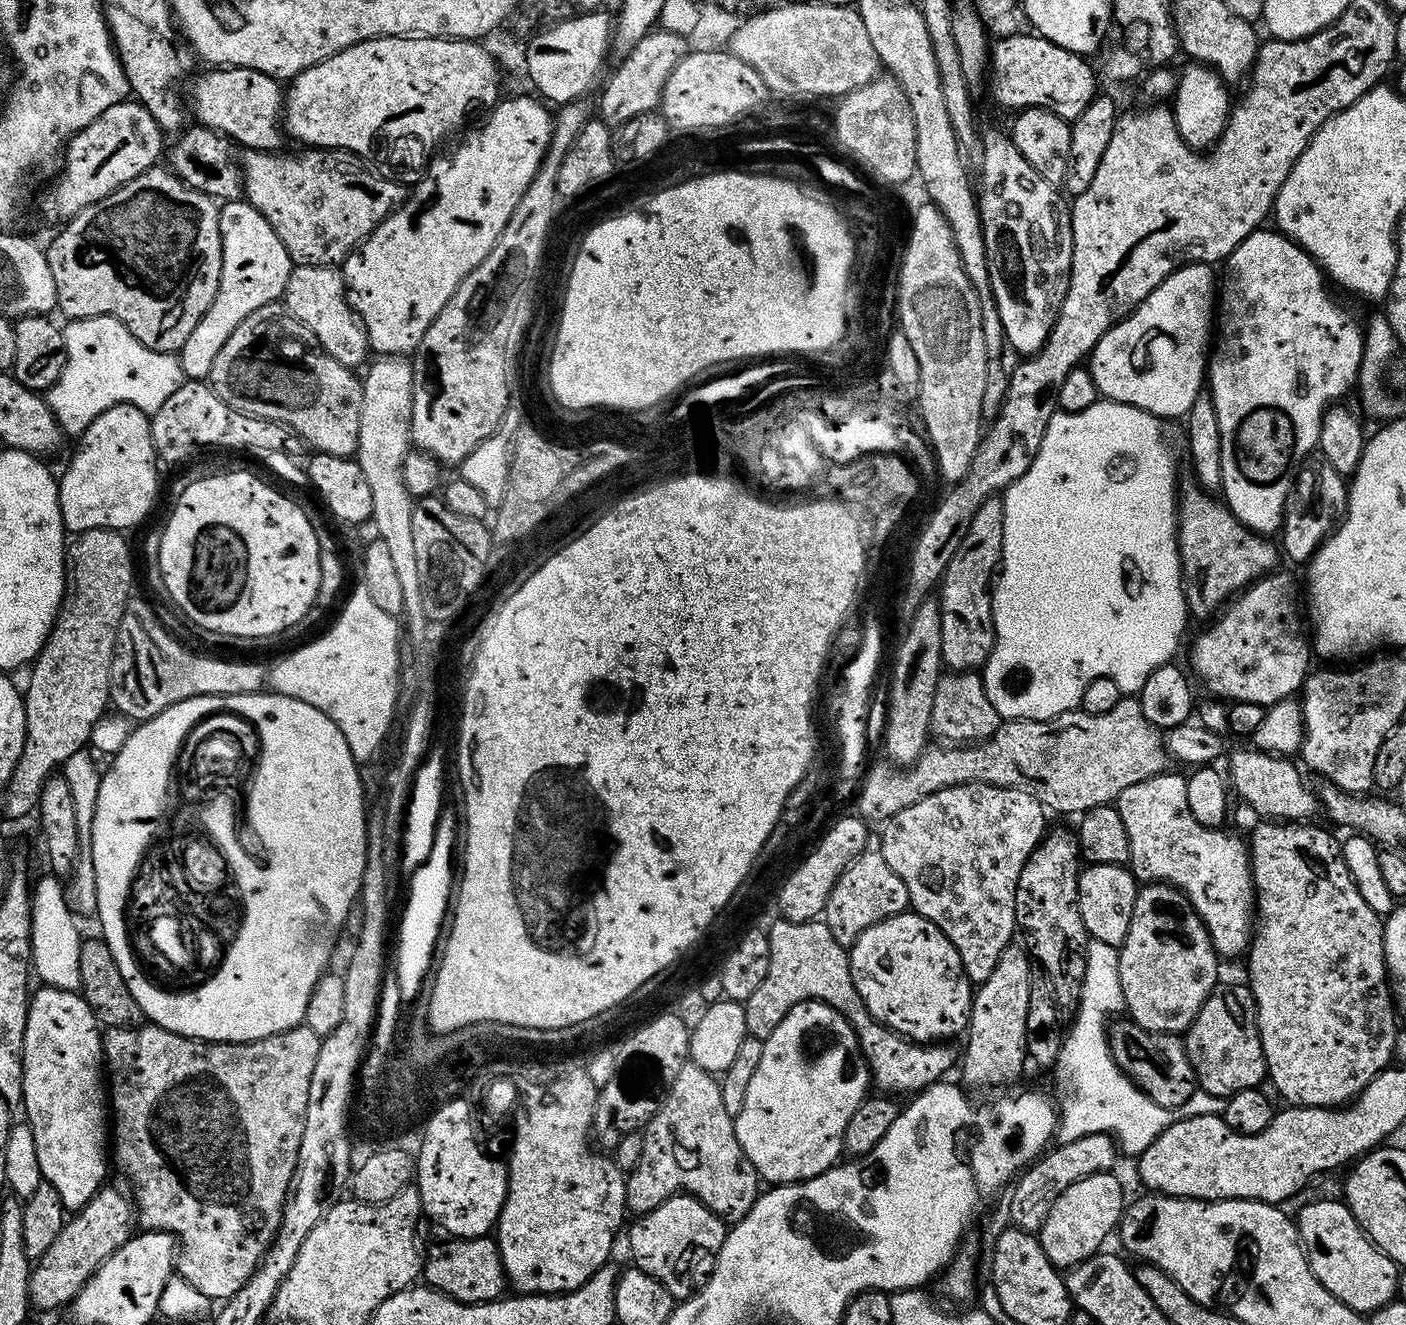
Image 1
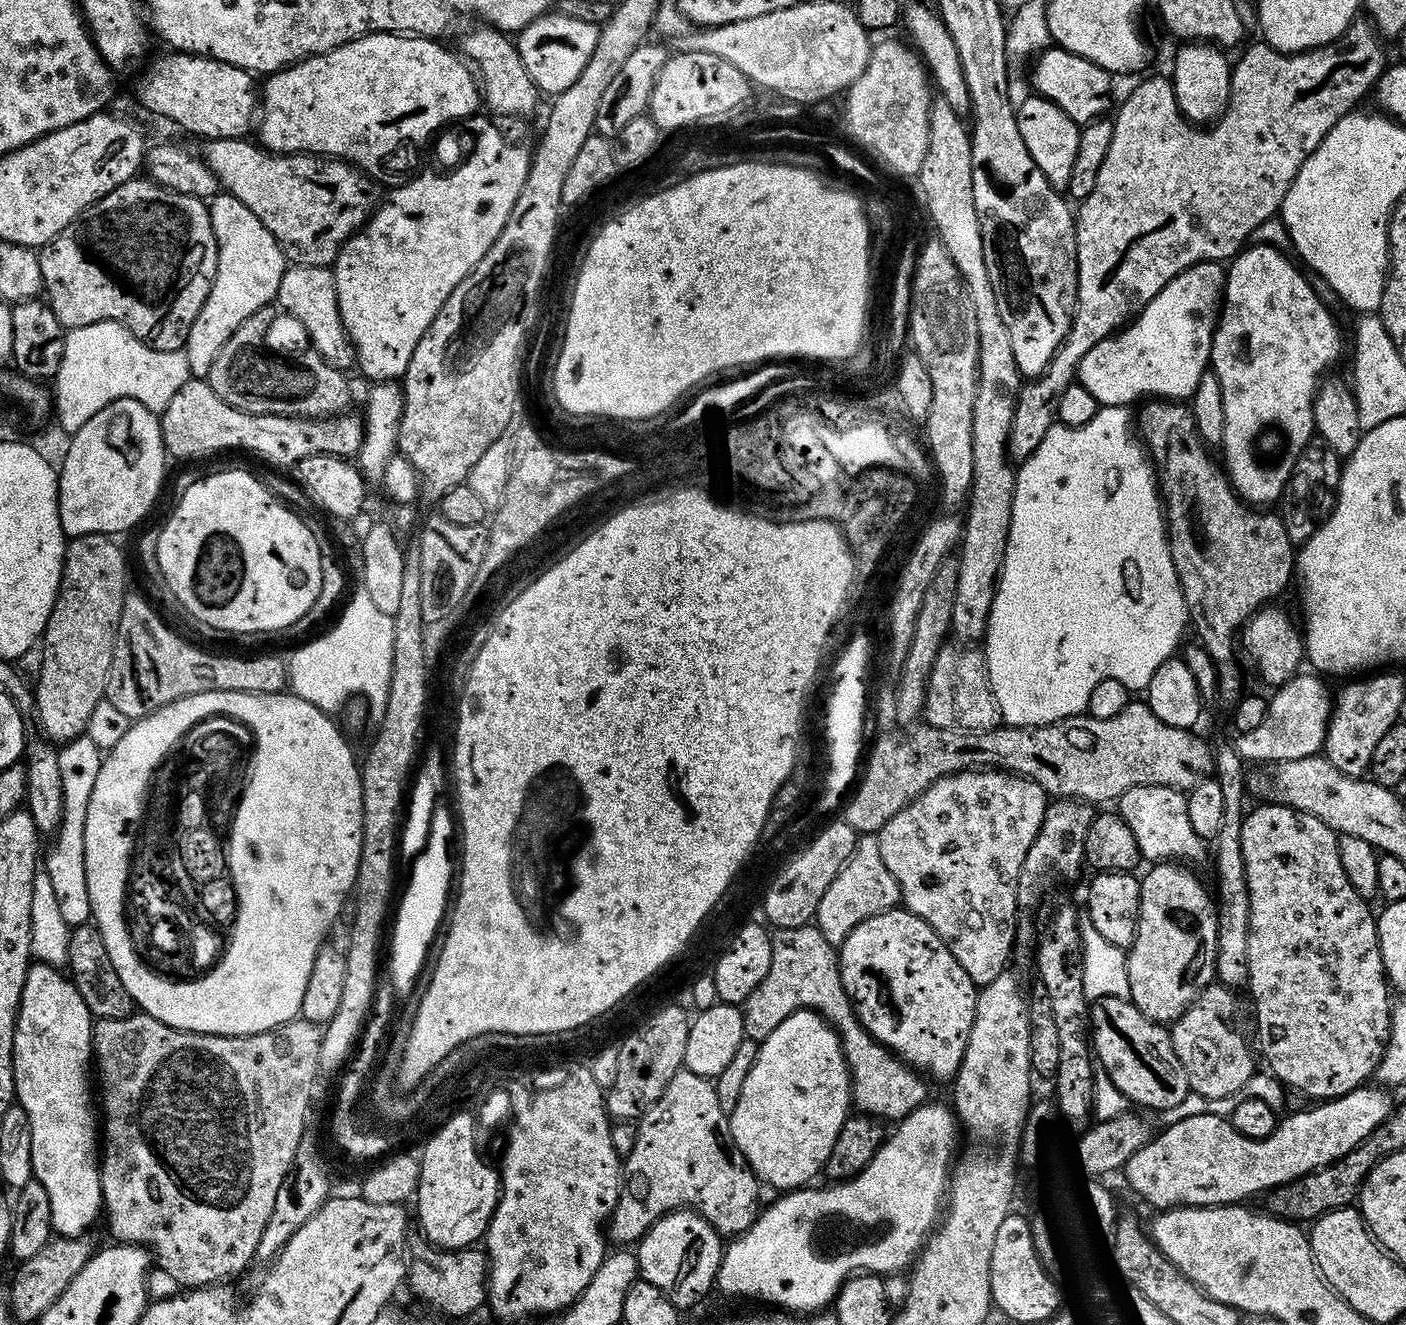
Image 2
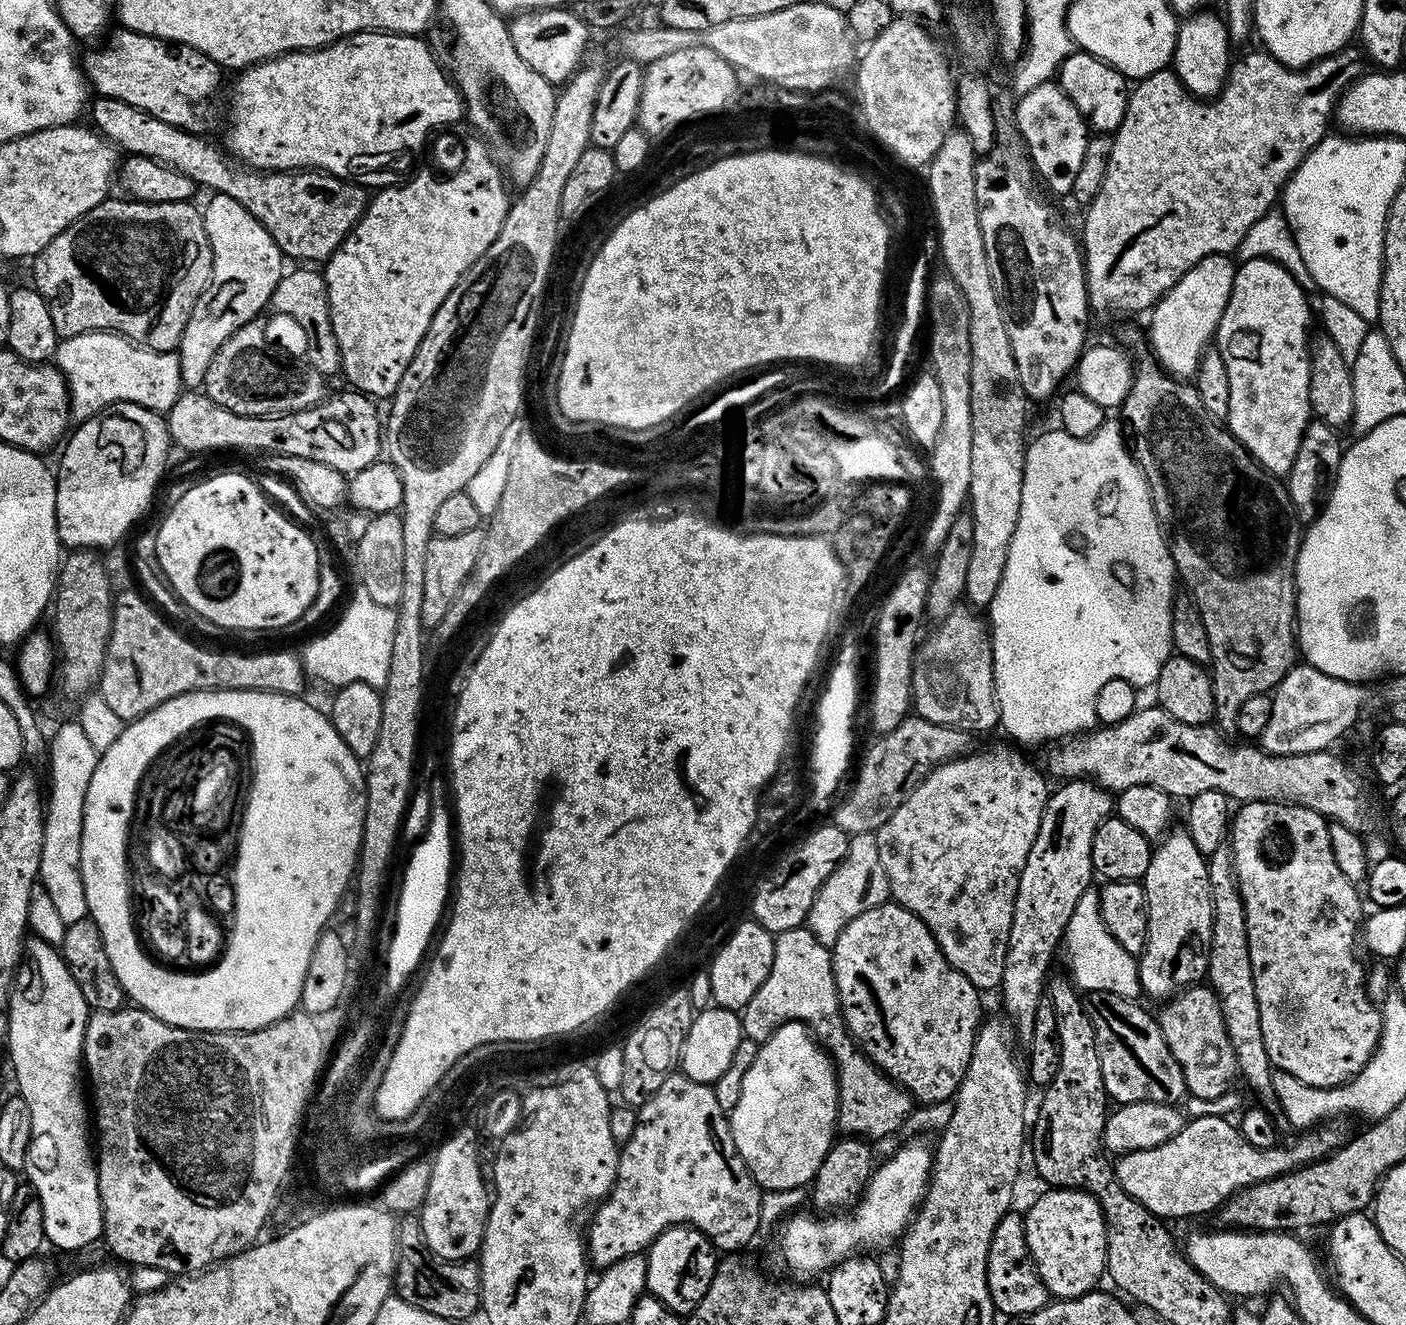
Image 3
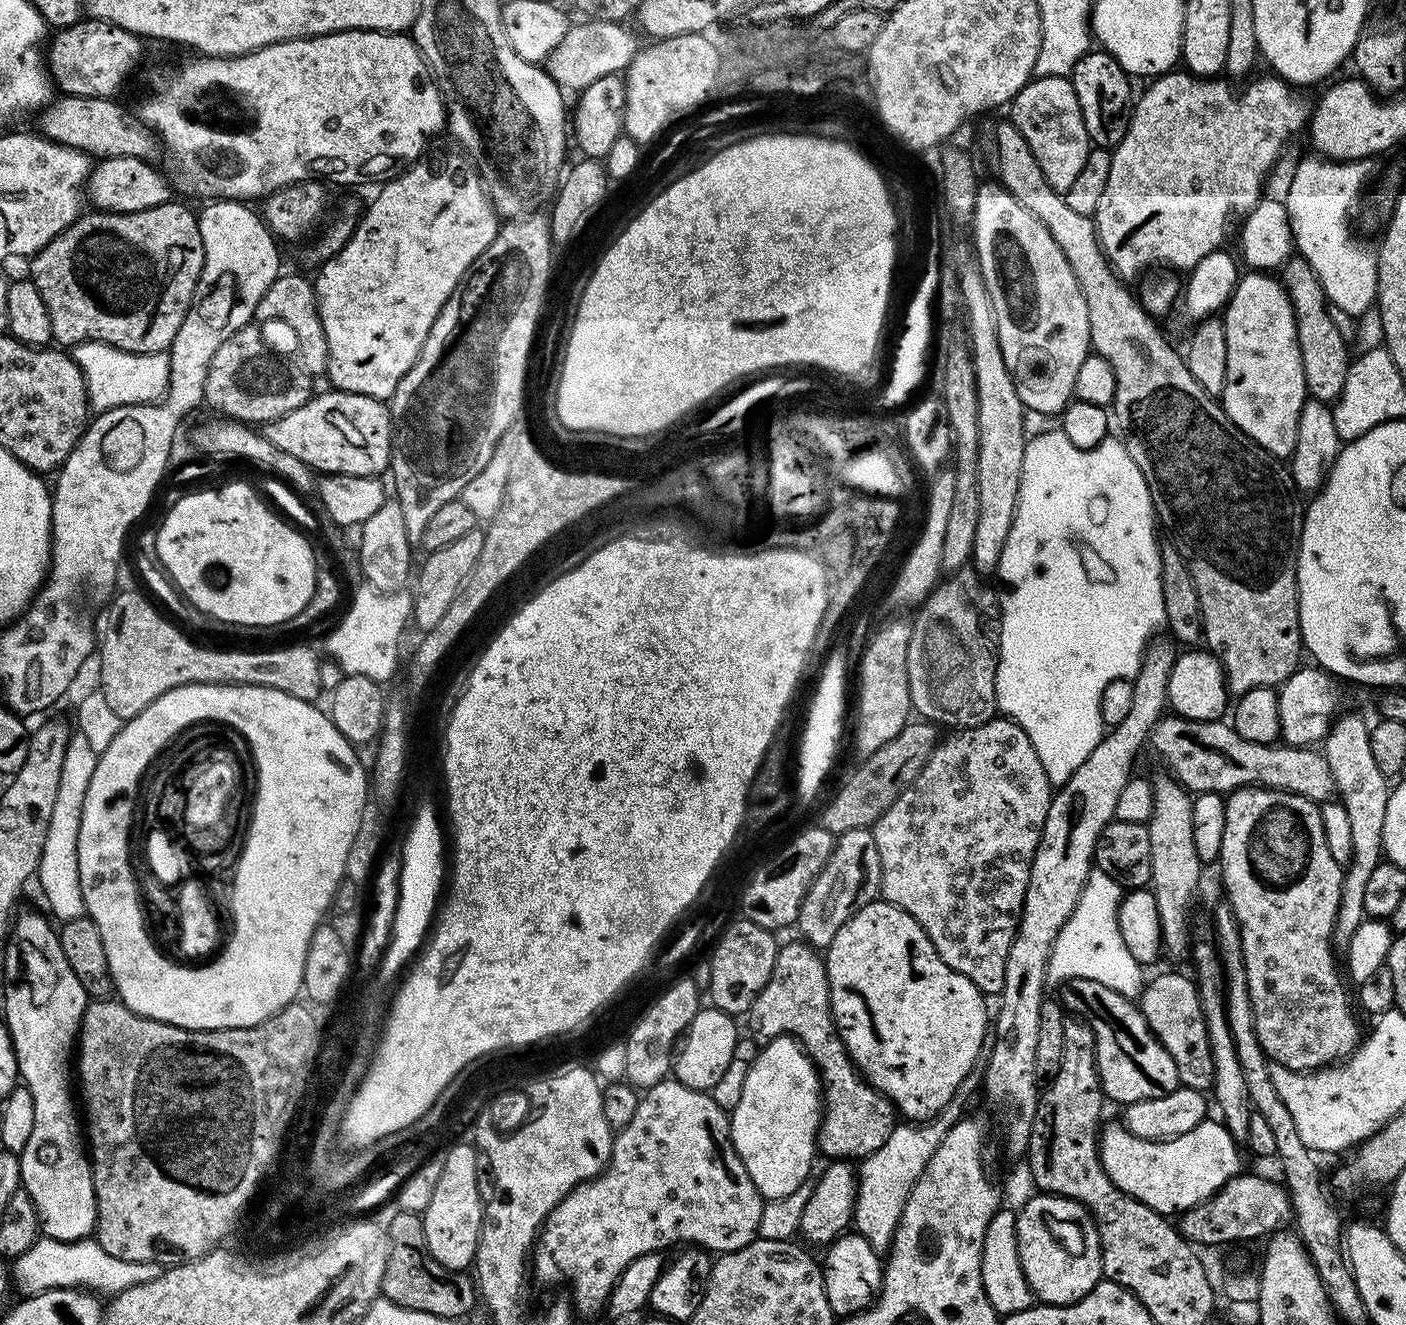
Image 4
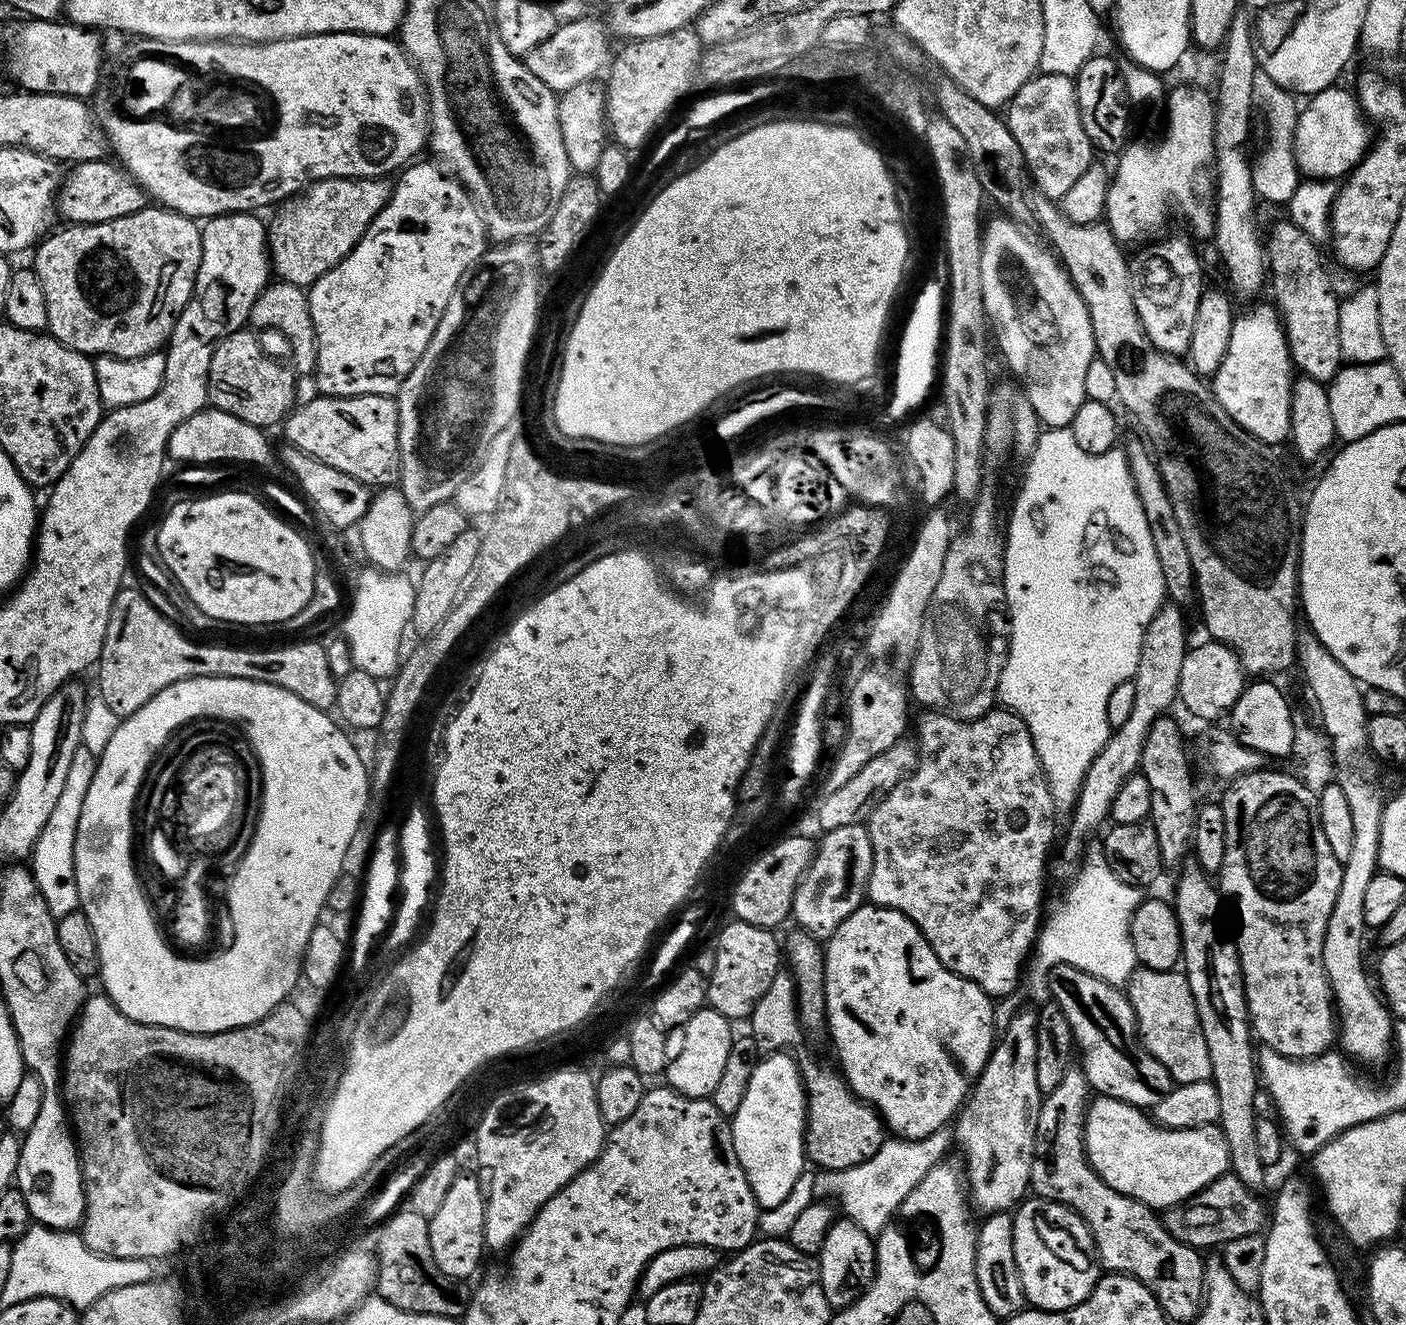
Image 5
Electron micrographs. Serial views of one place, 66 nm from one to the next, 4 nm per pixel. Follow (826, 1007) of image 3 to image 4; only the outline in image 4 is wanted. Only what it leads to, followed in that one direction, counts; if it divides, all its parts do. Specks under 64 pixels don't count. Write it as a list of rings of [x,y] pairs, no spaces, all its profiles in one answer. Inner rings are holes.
[[[805,942],[781,943],[777,947],[770,982],[766,982],[766,986],[762,986],[762,994],[754,998],[746,1014],[747,1020],[752,1027],[751,1035],[757,1041],[767,1042],[777,1040],[780,1036],[791,1036],[812,1059],[822,1085],[822,1115],[820,1128],[816,1131],[816,1147],[823,1155],[824,1152],[828,1155],[829,1161],[860,1162],[885,1145],[887,1138],[893,1134],[898,1125],[896,1106],[861,1076],[855,1062],[848,1057],[840,1031],[836,1029],[836,1019],[832,1017],[832,1003],[828,997],[828,971],[824,969],[821,953],[817,949]]]

